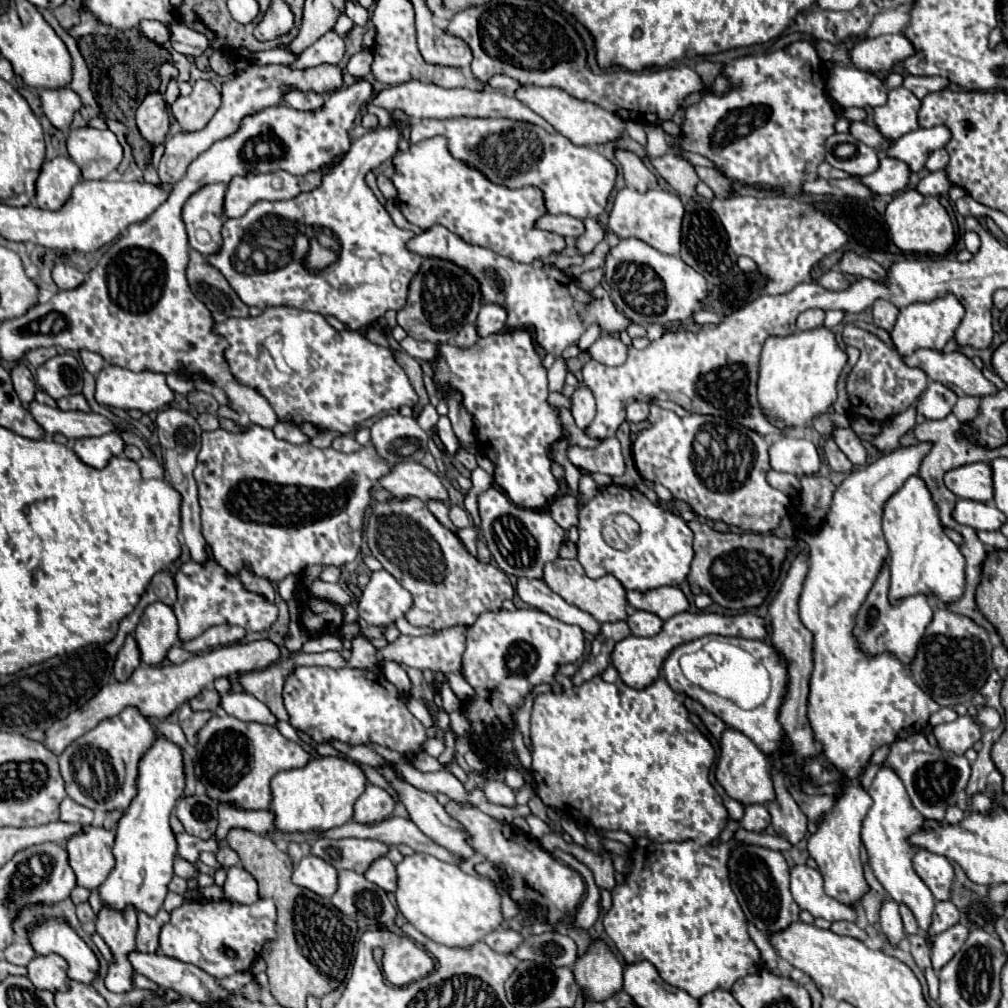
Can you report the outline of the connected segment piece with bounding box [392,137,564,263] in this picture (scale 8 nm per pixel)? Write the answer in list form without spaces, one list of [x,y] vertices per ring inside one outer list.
[[[444,137],[412,143],[408,151],[398,151],[392,157],[392,165],[392,183],[398,189],[400,211],[422,231],[440,223],[464,241],[488,247],[520,263],[546,259],[550,253],[560,253],[564,249],[564,239],[560,235],[534,227],[534,221],[546,213],[540,189],[508,189],[490,183],[482,173],[454,159]]]

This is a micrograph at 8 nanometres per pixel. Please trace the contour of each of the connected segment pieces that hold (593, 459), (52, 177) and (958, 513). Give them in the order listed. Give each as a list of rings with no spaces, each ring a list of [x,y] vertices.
[[[616,437],[604,439],[596,449],[586,449],[580,445],[568,445],[568,459],[578,469],[596,471],[610,477],[624,475],[624,457]]]
[[[54,157],[50,161],[44,161],[36,179],[36,197],[34,197],[36,205],[50,211],[60,209],[62,203],[70,197],[70,191],[78,181],[80,181],[80,169],[70,157]]]
[[[958,499],[952,509],[954,521],[968,525],[976,531],[998,531],[1006,523],[1006,515],[994,503],[978,503],[968,499]]]

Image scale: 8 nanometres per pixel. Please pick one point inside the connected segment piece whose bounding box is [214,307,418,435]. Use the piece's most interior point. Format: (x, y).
(343, 379)

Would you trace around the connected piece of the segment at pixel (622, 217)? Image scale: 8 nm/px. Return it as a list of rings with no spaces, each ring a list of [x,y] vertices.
[[[624,187],[616,193],[608,229],[614,231],[620,239],[638,237],[666,255],[678,255],[682,237],[682,219],[684,219],[684,205],[676,193],[662,189],[650,189],[646,193],[640,193],[634,187]]]

